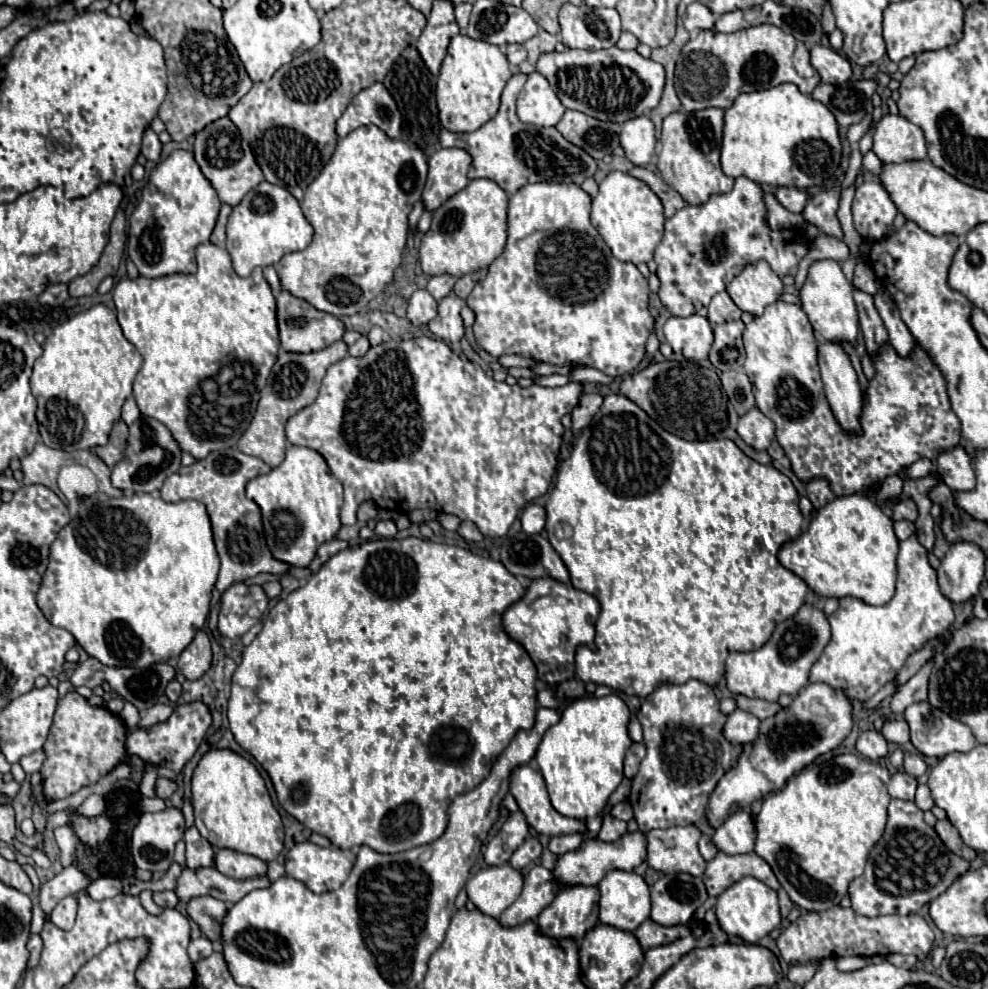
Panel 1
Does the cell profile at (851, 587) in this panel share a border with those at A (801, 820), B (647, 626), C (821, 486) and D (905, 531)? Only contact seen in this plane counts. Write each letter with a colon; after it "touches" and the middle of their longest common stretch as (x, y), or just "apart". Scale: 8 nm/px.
A: apart
B: touches (791, 570)
C: touches (825, 504)
D: touches (894, 532)

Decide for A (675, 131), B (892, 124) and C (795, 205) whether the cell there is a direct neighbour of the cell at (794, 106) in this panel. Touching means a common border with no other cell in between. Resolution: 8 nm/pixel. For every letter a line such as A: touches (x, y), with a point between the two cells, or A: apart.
A: touches (720, 149)
B: apart
C: touches (791, 186)

